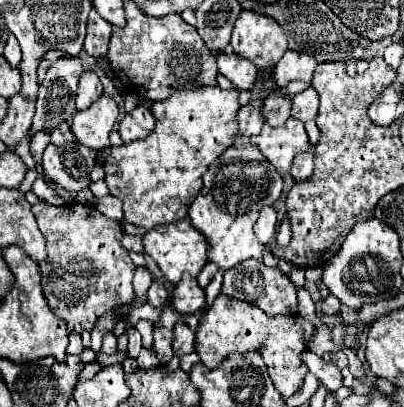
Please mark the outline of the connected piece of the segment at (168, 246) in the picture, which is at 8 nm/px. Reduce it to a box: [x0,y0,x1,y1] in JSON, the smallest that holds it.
[143,218,209,284]

